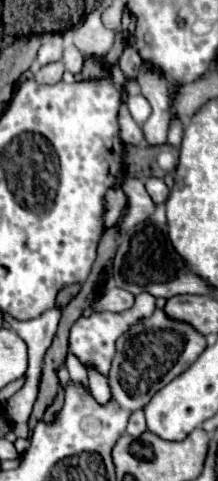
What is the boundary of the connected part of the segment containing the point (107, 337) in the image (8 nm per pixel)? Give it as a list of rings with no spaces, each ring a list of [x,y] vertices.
[[[138,294],[136,302],[130,310],[124,312],[94,312],[90,316],[80,316],[74,326],[70,328],[70,340],[68,340],[68,352],[72,352],[82,366],[94,368],[96,372],[108,376],[110,364],[116,352],[116,340],[128,332],[140,318],[148,318],[154,312],[154,298],[150,294]]]

